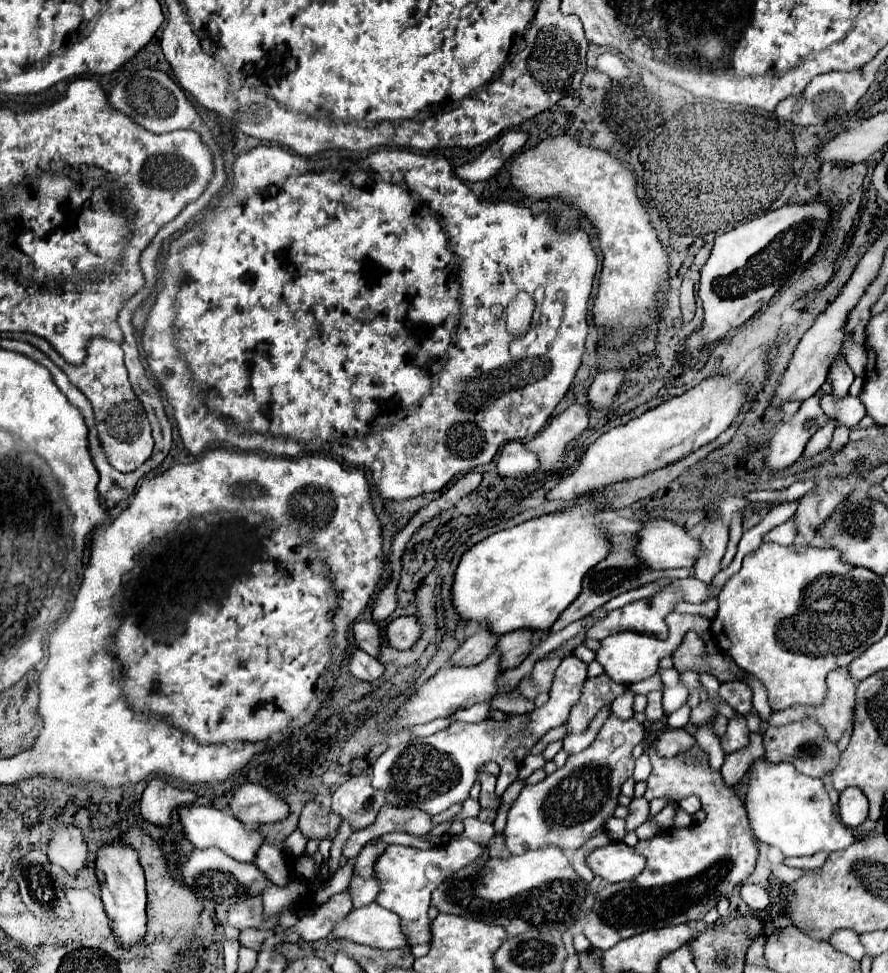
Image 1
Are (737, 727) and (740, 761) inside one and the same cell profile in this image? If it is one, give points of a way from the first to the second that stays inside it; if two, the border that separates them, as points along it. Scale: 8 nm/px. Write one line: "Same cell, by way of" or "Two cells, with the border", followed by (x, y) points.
Two cells, with the border (726, 755), (734, 754), (735, 752), (738, 752), (739, 750), (742, 750), (743, 748), (749, 746), (749, 736), (752, 733)

